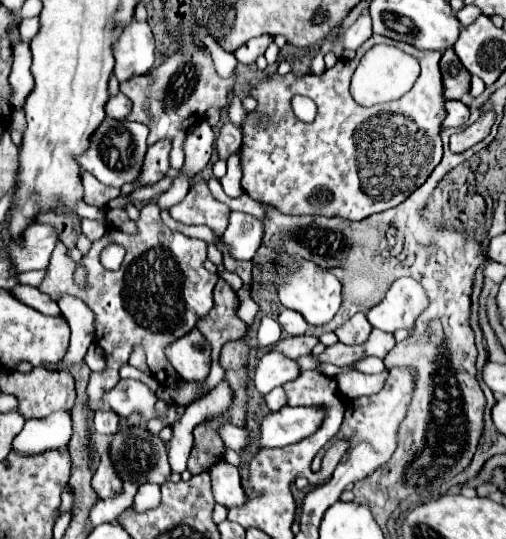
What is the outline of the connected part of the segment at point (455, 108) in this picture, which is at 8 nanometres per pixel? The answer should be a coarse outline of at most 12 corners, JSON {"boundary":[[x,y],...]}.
{"boundary":[[448,100],[444,128],[462,126],[470,110],[462,102]]}

